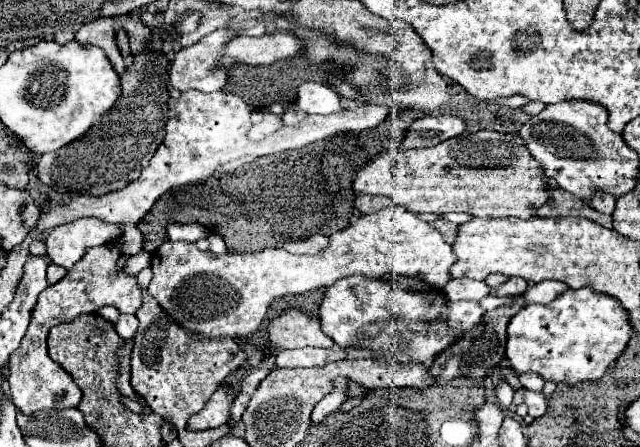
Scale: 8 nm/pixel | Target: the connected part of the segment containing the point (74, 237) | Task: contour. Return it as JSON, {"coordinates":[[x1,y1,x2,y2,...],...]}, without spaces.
{"coordinates":[[96,218,74,220,50,230,46,238,48,258,70,270,88,248,112,244,118,236,122,236,122,226,98,222]]}

